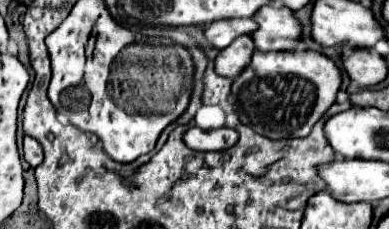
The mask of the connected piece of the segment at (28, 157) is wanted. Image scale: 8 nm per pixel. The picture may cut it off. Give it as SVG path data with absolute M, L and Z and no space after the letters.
M25 137L23 139L23 157L31 165L31 169L35 169L43 161L43 149L41 149L39 141L35 141L33 137Z

